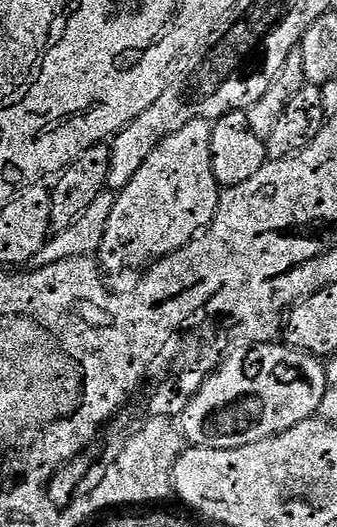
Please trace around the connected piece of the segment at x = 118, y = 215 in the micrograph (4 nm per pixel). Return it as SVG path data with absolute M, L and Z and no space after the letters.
M193 120L180 126L176 134L168 134L168 138L164 138L160 146L156 146L152 154L148 154L148 158L144 158L144 166L136 170L132 182L128 182L128 186L124 186L115 195L112 215L108 218L108 230L104 230L104 242L96 253L99 265L107 273L130 272L133 268L145 269L151 262L171 256L176 250L183 248L198 233L205 232L214 220L220 186L212 174L213 129L213 123L209 120Z

